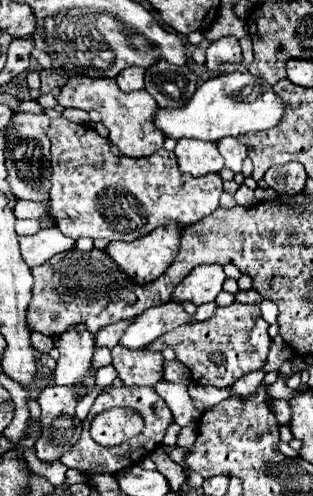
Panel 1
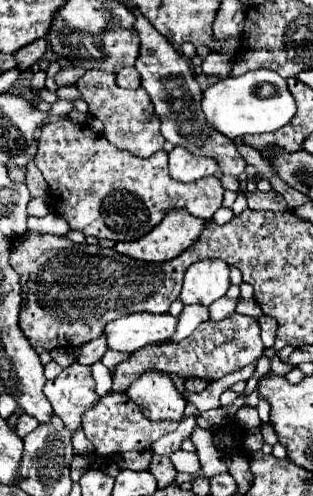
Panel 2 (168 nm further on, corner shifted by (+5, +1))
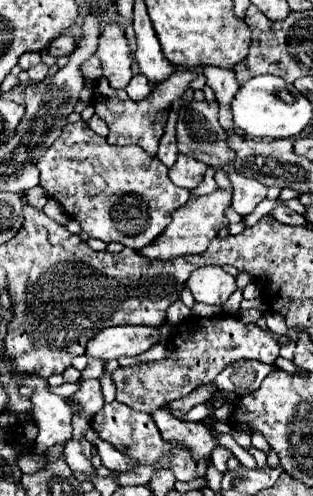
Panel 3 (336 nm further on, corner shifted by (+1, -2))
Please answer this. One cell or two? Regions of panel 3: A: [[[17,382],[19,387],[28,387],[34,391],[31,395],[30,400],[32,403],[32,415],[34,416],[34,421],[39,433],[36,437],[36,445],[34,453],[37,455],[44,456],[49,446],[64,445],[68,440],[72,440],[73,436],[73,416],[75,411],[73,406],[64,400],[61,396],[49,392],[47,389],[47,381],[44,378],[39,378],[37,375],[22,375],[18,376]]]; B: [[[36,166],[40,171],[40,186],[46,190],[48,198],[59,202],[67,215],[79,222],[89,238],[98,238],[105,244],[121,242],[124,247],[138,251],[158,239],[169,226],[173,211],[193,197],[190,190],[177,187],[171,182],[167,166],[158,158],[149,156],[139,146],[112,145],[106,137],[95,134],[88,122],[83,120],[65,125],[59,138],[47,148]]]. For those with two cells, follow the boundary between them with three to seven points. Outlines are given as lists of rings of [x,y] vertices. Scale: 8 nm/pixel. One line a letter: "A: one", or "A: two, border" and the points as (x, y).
A: one
B: one

